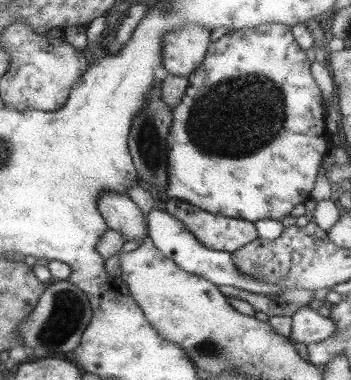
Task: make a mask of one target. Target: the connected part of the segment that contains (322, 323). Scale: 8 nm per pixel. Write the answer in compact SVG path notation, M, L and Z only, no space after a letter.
M307 305L298 307L298 310L290 317L291 324L286 332L288 339L297 343L312 344L330 338L335 331L334 323Z

